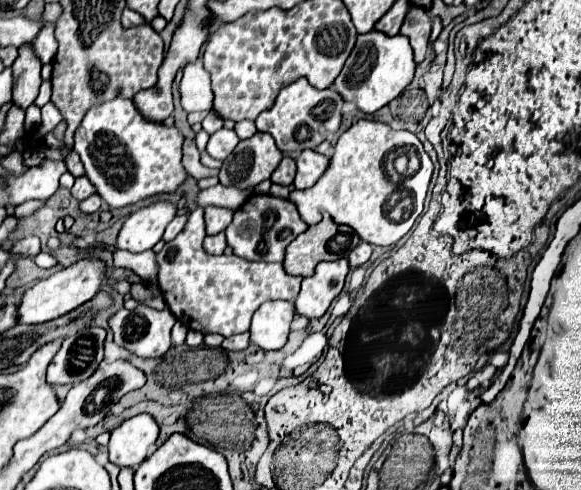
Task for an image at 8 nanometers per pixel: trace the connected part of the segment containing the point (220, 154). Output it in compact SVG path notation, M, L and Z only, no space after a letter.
M221 128L217 130L215 134L211 134L209 138L209 144L207 144L207 152L209 156L213 158L219 158L219 160L225 160L233 148L239 144L239 136L235 134L235 130L227 130L227 128Z

